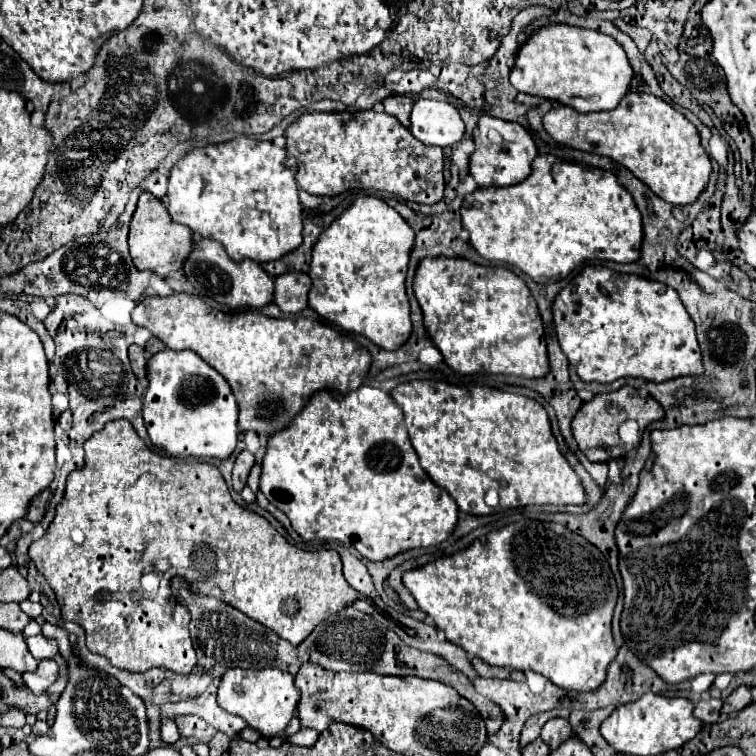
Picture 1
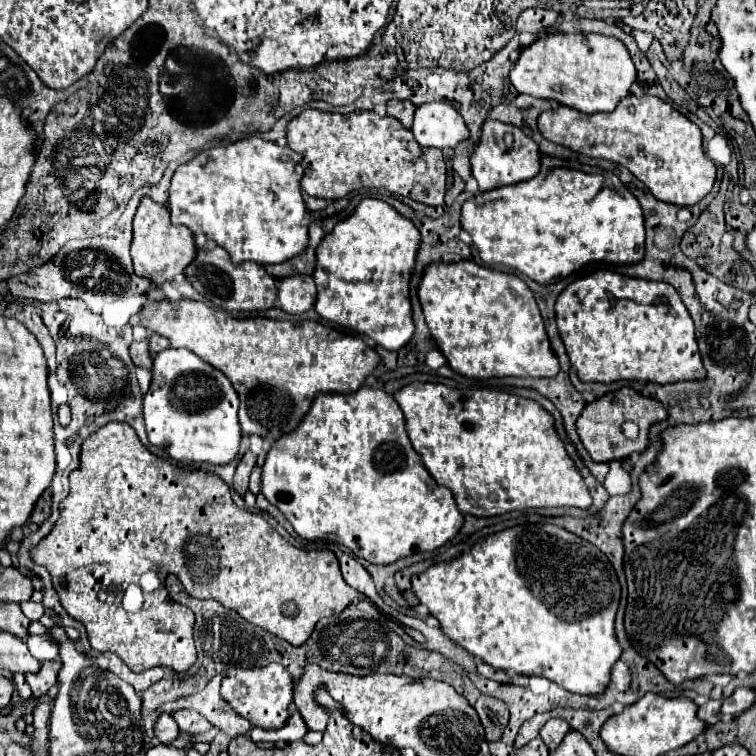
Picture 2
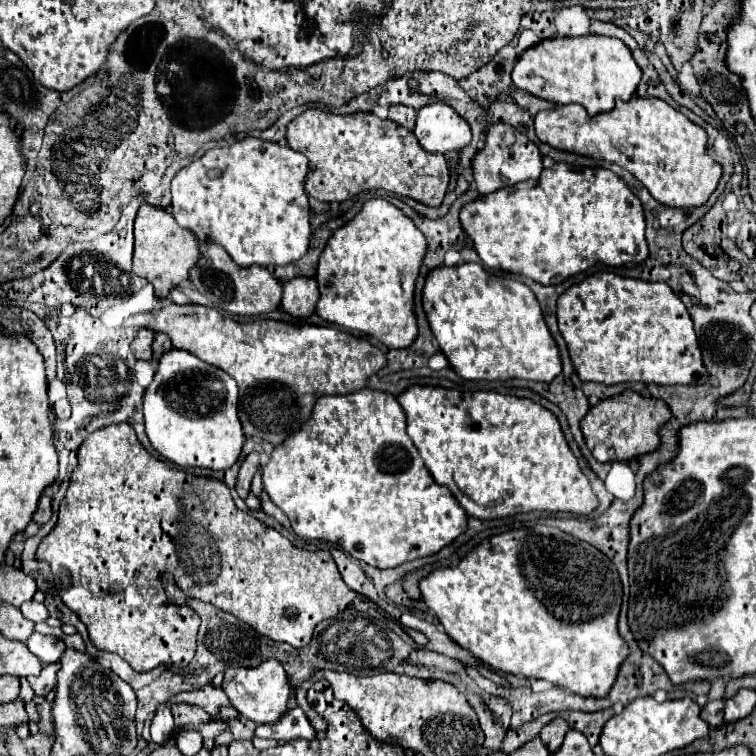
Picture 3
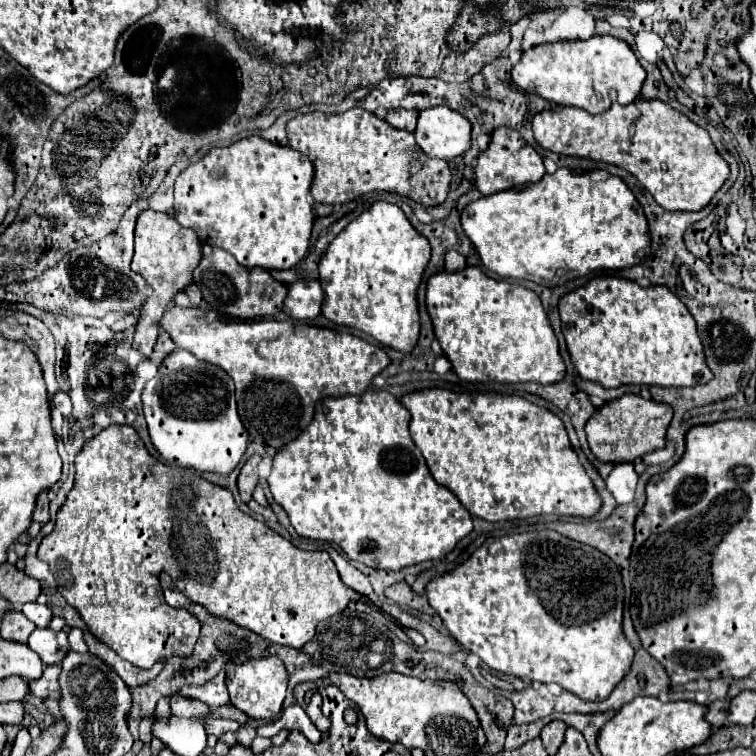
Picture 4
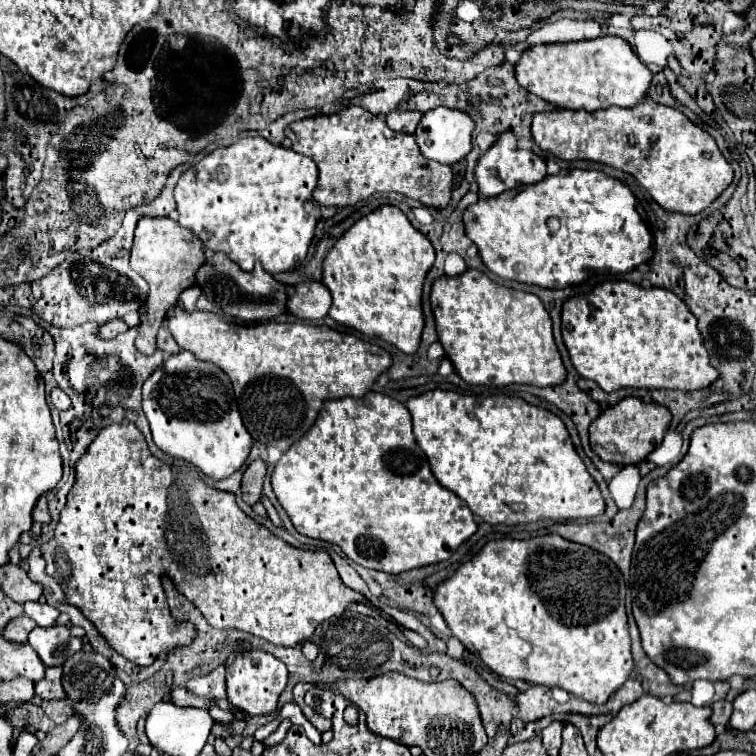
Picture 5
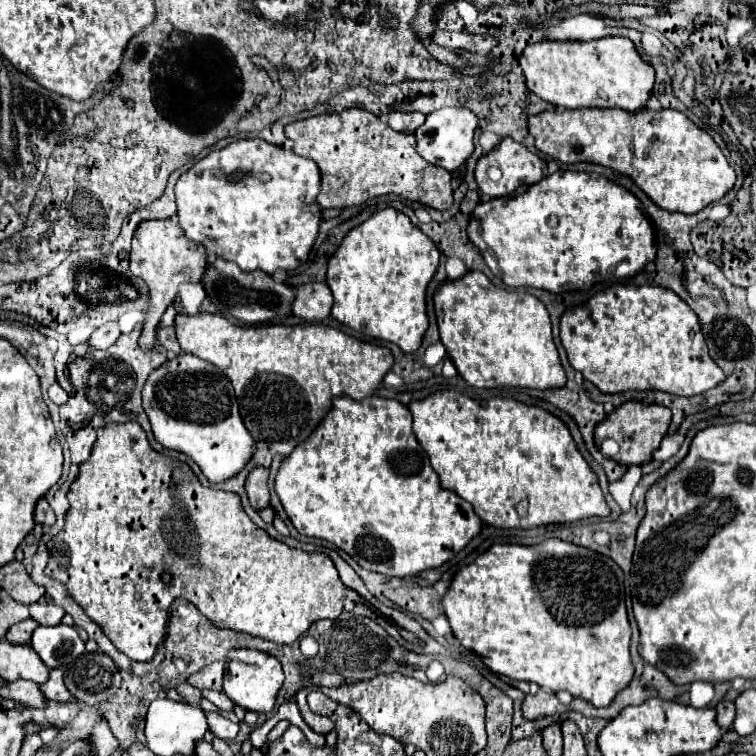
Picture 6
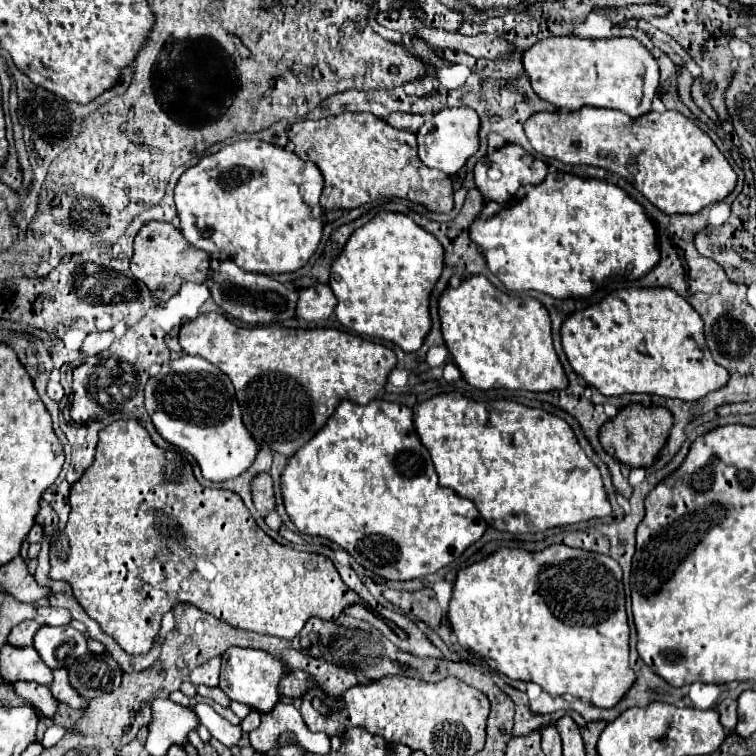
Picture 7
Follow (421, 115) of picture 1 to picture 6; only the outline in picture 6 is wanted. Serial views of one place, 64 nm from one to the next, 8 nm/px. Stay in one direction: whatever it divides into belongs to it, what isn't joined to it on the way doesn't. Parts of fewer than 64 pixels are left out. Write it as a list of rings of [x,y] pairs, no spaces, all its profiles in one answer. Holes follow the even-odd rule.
[[[442,108],[426,116],[426,122],[414,132],[418,146],[416,152],[430,164],[442,166],[450,172],[460,168],[468,156],[474,152],[474,130],[478,126],[478,118],[468,108]]]

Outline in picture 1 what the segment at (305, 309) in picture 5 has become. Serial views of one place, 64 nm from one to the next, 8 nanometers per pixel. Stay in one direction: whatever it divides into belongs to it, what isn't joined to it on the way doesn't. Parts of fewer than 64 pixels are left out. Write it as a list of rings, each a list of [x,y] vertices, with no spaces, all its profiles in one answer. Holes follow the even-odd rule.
[[[282,274],[274,280],[274,284],[274,302],[282,312],[296,314],[308,306],[308,292],[312,288],[312,280],[308,278],[308,274]]]

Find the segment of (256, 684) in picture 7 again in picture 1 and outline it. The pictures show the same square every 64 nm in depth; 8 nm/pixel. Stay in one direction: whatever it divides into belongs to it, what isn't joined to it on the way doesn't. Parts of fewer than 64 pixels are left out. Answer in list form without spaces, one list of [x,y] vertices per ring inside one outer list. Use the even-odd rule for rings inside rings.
[[[232,668],[222,676],[218,688],[220,706],[230,714],[244,718],[252,728],[262,732],[266,738],[278,736],[288,726],[288,722],[294,718],[298,698],[300,694],[294,686],[294,678],[280,668],[262,668],[262,670]]]

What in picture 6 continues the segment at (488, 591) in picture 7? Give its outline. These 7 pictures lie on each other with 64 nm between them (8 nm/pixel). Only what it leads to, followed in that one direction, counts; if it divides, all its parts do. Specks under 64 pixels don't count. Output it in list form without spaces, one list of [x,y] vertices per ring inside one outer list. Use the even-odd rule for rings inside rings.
[[[550,538],[542,544],[536,546],[516,546],[516,544],[494,544],[492,548],[488,548],[482,556],[476,558],[476,562],[460,568],[452,580],[452,586],[448,588],[444,600],[442,600],[444,612],[448,616],[448,622],[452,626],[454,636],[458,638],[458,642],[476,652],[478,656],[484,658],[484,664],[496,672],[502,674],[510,680],[526,680],[526,682],[536,682],[540,688],[550,690],[550,692],[560,692],[566,690],[570,692],[574,698],[582,698],[592,702],[594,706],[602,708],[602,706],[610,706],[612,700],[616,698],[616,694],[620,690],[624,690],[632,676],[634,676],[634,666],[630,662],[630,624],[628,624],[628,614],[626,614],[626,602],[624,602],[624,576],[622,570],[616,562],[612,562],[612,558],[602,556],[598,552],[592,552],[588,548],[582,546],[572,546],[568,542],[562,542],[558,538]]]

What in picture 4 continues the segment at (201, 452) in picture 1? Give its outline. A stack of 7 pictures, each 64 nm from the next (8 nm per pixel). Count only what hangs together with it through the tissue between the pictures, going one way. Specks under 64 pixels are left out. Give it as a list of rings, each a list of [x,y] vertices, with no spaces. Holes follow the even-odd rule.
[[[174,350],[160,364],[152,384],[144,386],[142,402],[152,444],[170,464],[230,474],[242,460],[248,432],[236,410],[234,382],[222,368],[200,362],[188,350]]]

